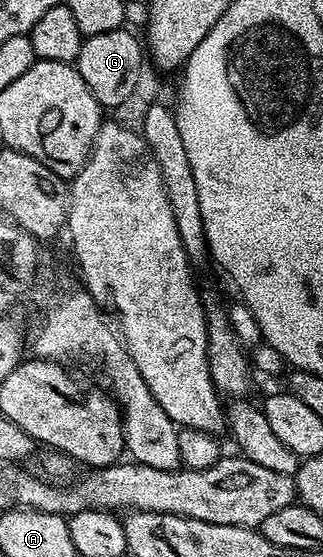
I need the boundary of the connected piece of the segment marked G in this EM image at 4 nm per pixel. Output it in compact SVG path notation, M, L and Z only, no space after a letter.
M128 27L106 31L103 35L94 35L81 40L80 54L75 59L75 67L82 75L86 87L102 107L117 107L126 103L126 99L137 86L138 73L146 66L146 49Z

